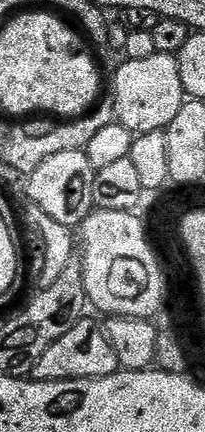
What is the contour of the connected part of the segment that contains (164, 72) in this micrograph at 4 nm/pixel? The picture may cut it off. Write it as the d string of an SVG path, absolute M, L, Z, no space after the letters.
M156 51L150 58L125 59L123 63L112 80L110 103L115 123L134 134L166 130L178 118L178 110L182 110L186 99L176 57Z

